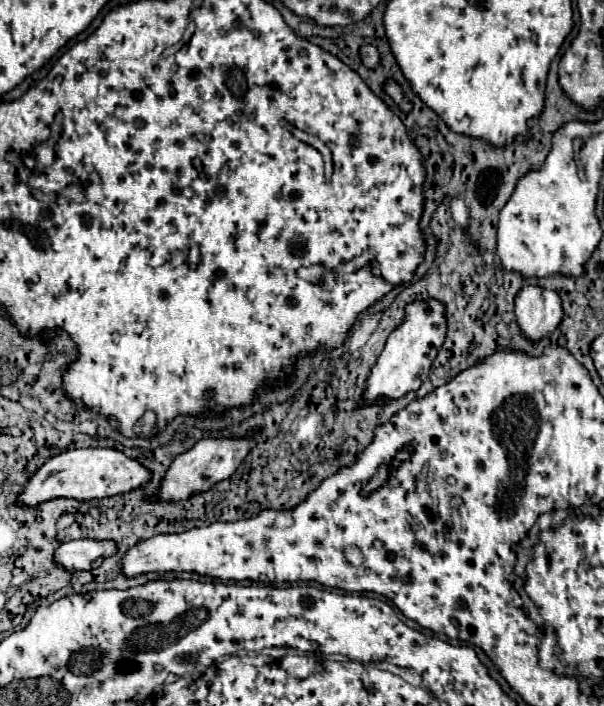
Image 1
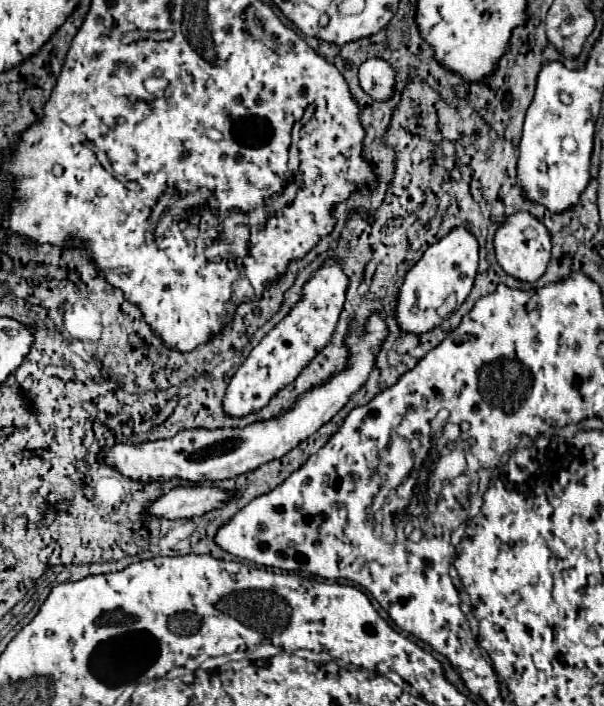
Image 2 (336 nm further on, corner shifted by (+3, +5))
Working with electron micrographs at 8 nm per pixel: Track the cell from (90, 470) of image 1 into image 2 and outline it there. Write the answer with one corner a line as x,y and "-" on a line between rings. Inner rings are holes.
375,313
367,321
367,333
361,337
357,345
349,349
351,353
351,367
341,371
339,375
331,377
325,385
307,391
303,397
297,399
291,411
279,415
277,419
253,423
243,429
191,429
179,431
171,439
151,441
151,443
115,443
113,447
99,449
99,461
107,467
119,471
121,475
141,481
141,483
163,483
169,479
185,479
193,483
201,481
221,481
231,479
243,473
249,473
261,467
267,461
283,457
287,451
297,447
299,441
313,435
323,423
327,423
347,401
349,397
367,381
369,371
373,369
375,353
387,335
387,327
383,319

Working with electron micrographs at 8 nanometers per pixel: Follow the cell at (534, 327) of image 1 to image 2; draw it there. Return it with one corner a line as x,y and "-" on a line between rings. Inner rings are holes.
525,211
511,215
497,229
493,245
495,245
497,263
503,267
503,271
507,275
515,277
517,281
535,283
549,267
549,261
551,261
551,239
549,239
549,233
543,227
543,223
539,223
533,215
529,215

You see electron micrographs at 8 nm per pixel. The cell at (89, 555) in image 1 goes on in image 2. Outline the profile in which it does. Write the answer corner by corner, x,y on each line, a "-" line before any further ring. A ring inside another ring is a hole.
175,487
147,505
147,515
161,519
191,519
225,505
229,495
215,487

